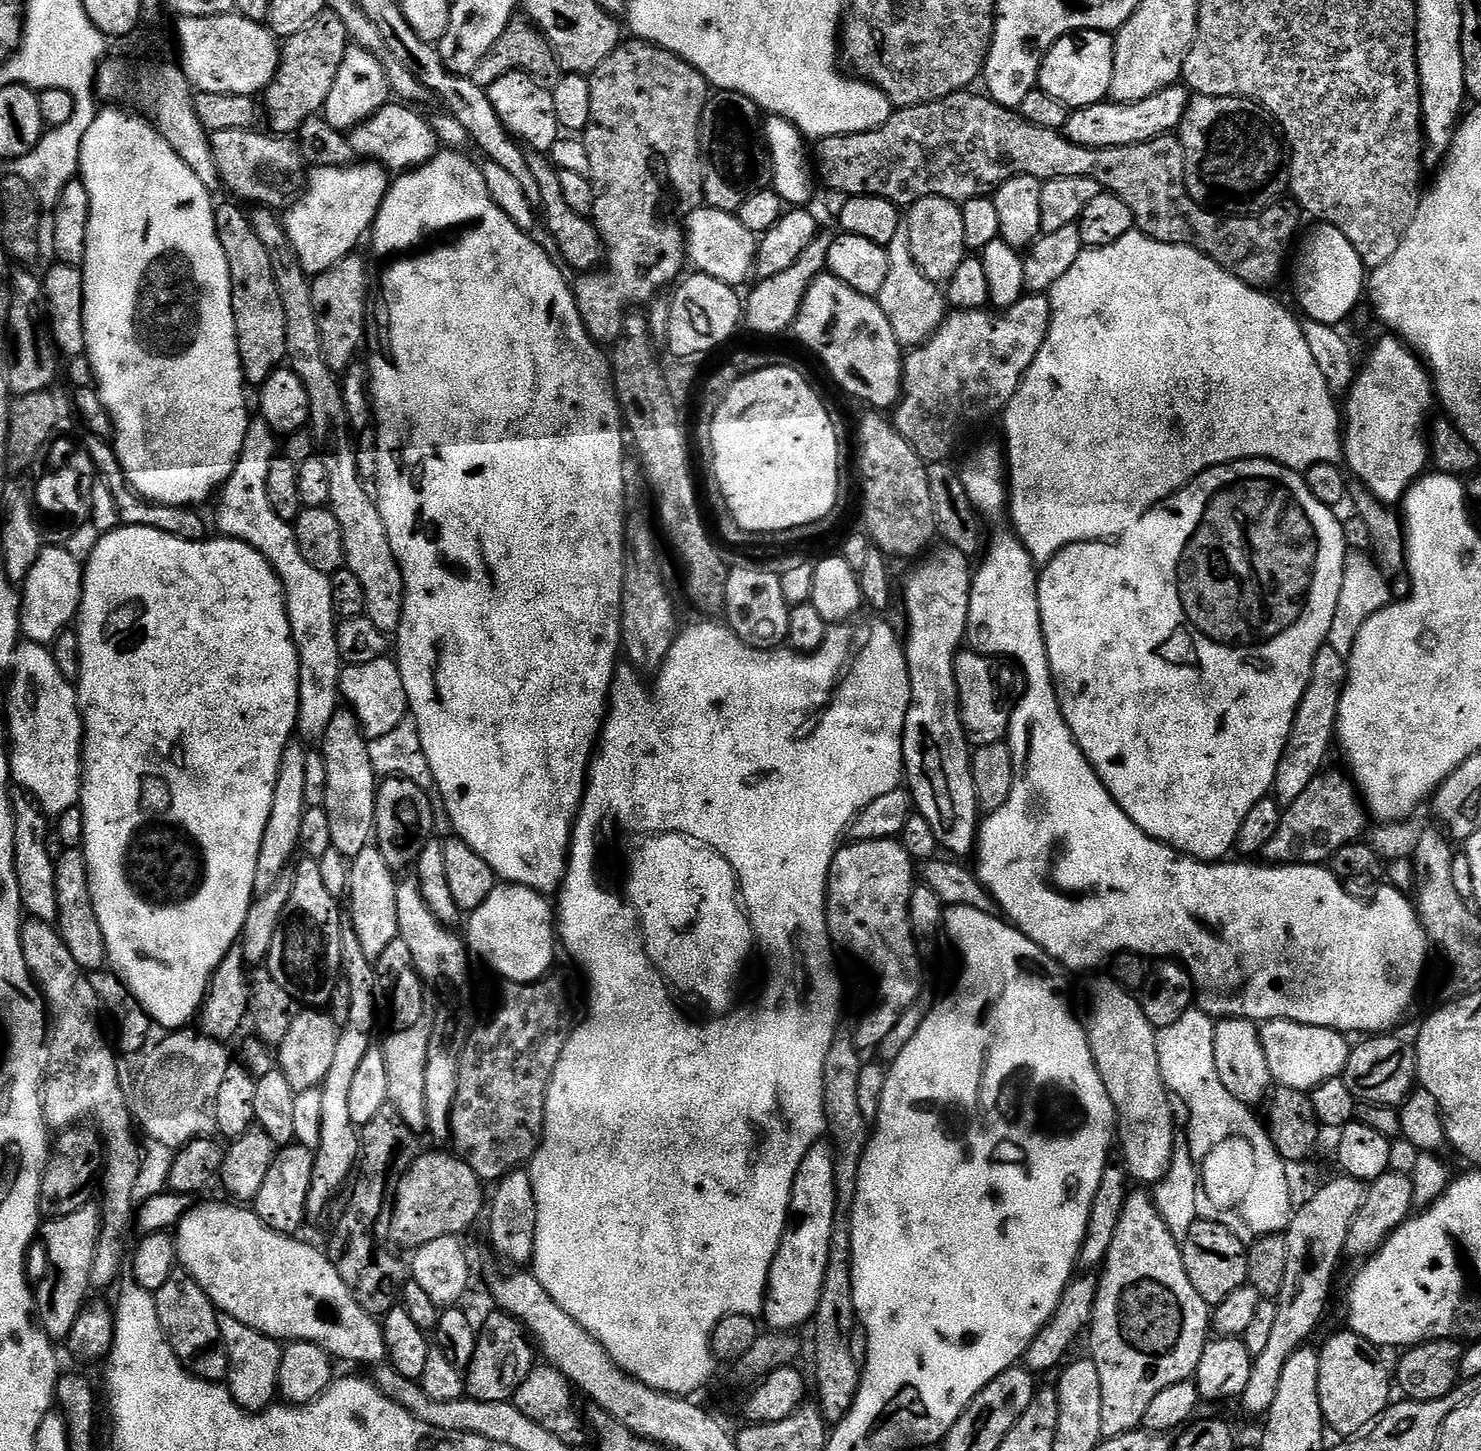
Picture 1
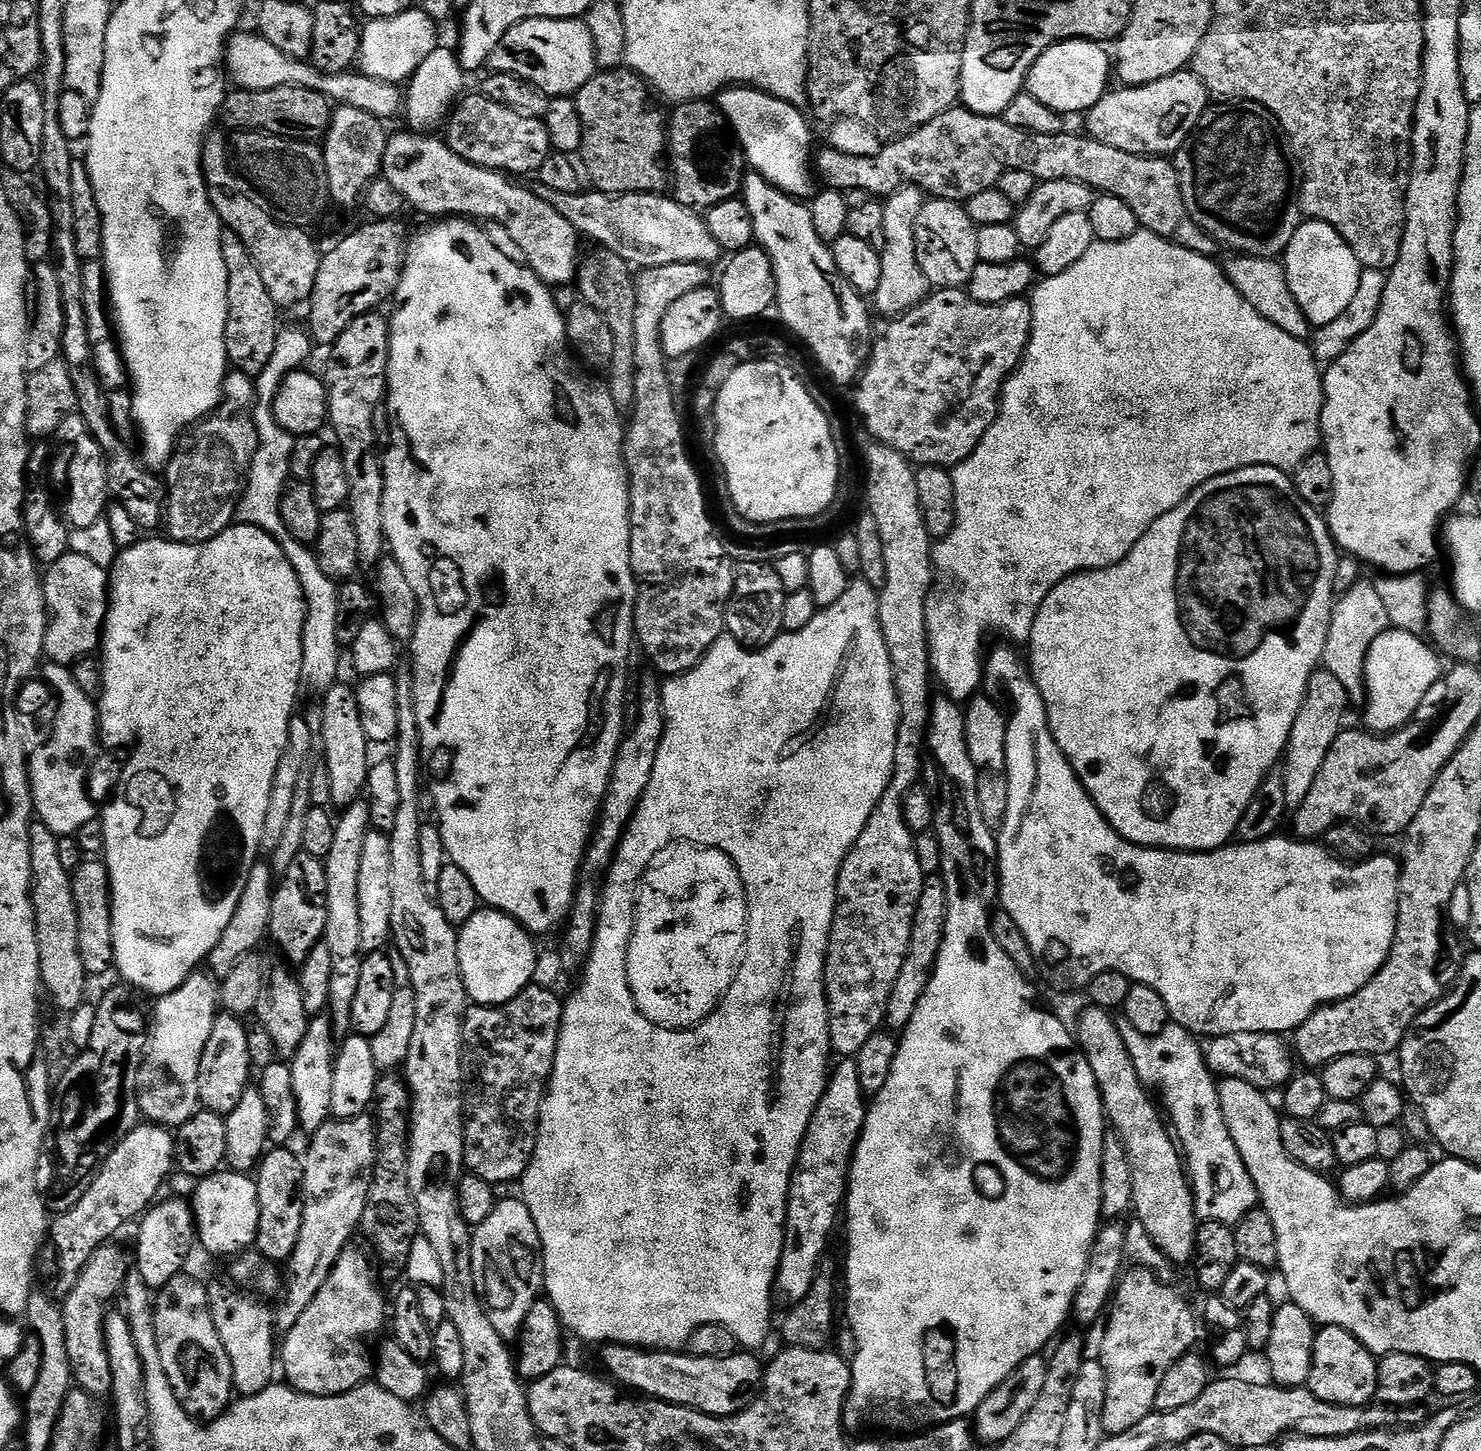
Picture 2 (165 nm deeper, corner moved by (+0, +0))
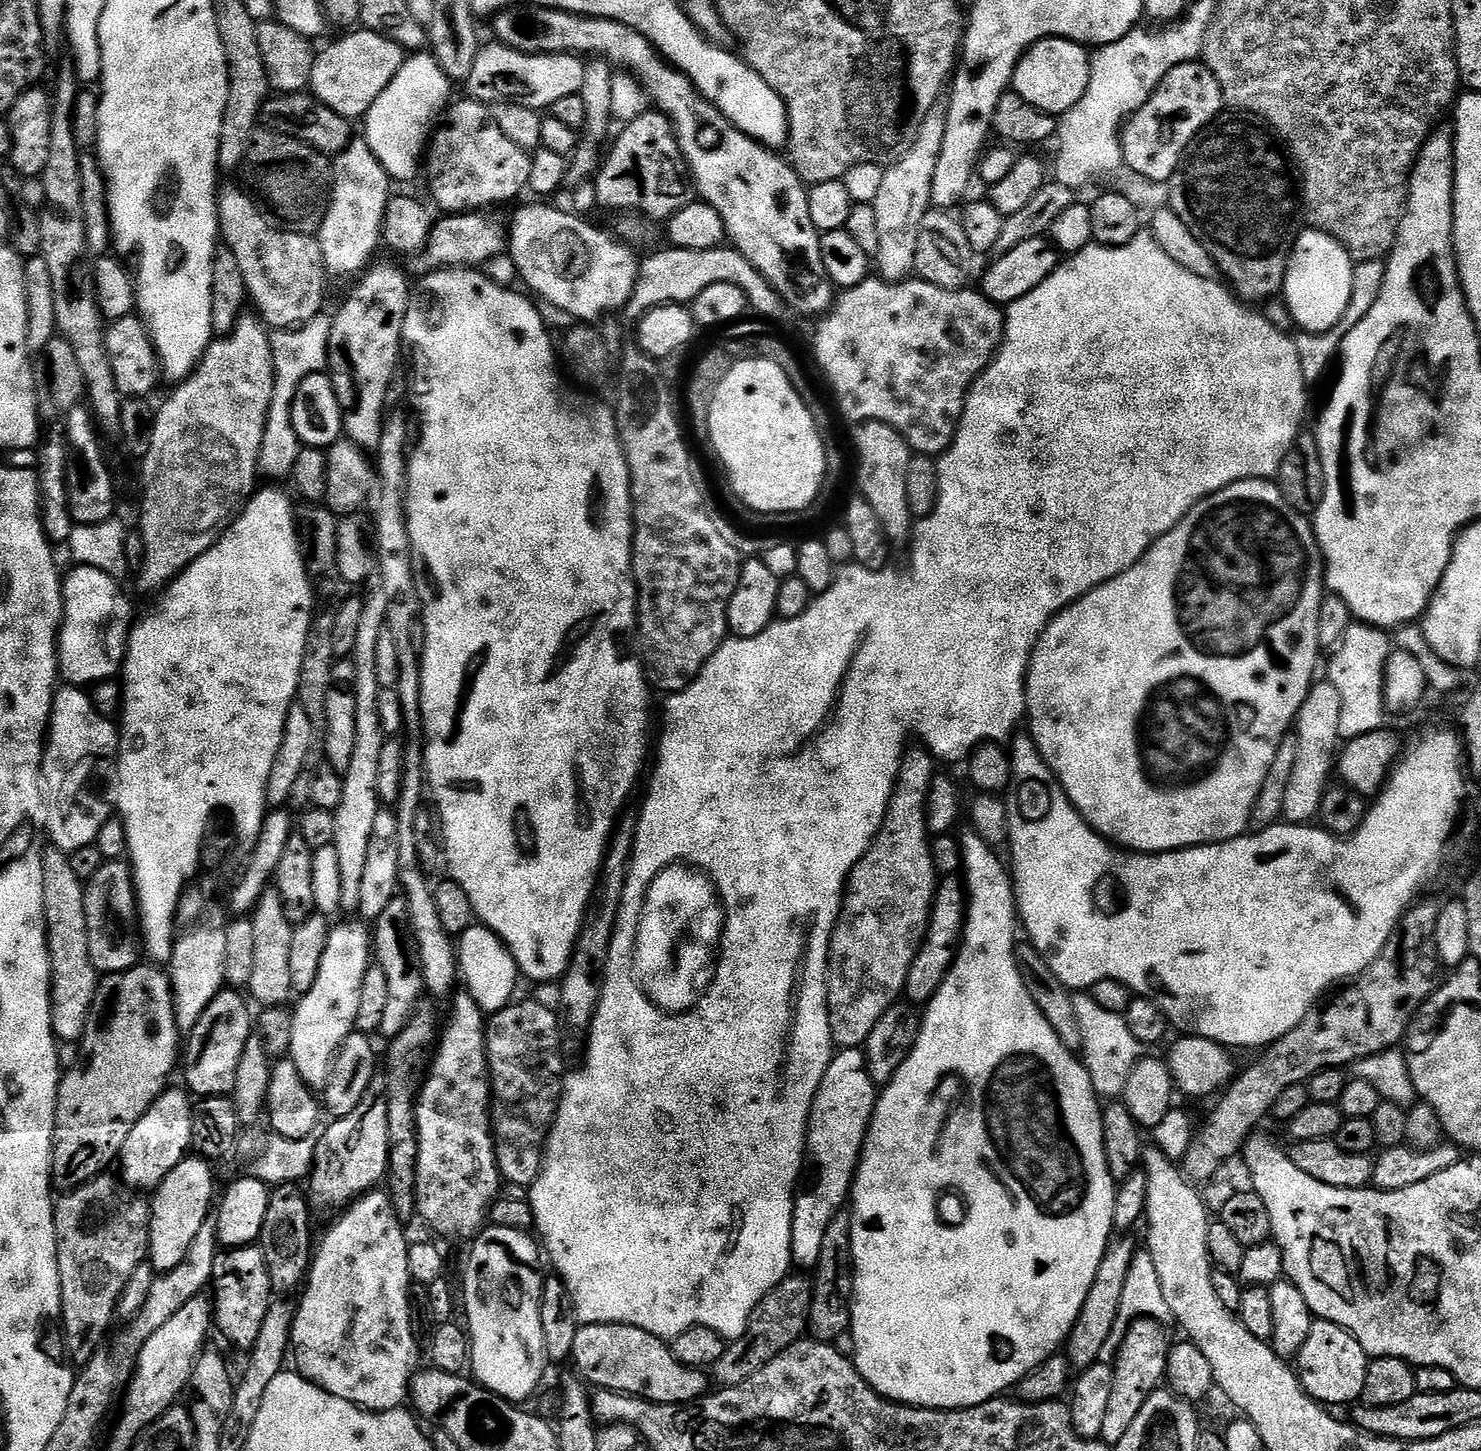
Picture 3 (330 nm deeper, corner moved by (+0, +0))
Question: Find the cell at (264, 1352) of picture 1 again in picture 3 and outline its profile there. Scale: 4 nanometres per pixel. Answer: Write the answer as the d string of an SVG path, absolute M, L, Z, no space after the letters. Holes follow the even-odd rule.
M258 1246L221 1251L214 1262L210 1299L214 1309L215 1331L220 1331L234 1347L251 1350L258 1342L266 1310L274 1299L272 1279L266 1270L266 1258Z

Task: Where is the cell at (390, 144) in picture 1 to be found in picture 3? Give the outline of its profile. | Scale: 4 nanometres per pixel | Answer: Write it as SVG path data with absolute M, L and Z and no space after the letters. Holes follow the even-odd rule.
M532 202L516 212L516 221L510 224L510 241L508 252L517 264L520 279L528 283L540 295L539 299L552 303L560 310L570 314L576 322L596 322L609 314L623 309L634 294L634 282L638 282L640 260L633 249L623 240L587 224L587 219L581 218L571 211L563 212L560 208L551 208L548 202Z

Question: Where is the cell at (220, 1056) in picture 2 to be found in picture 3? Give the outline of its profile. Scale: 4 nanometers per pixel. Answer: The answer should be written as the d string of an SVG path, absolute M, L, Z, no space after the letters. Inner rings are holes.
M225 990L217 994L214 1002L206 1006L202 1018L198 1020L198 1026L187 1037L186 1051L182 1056L183 1083L193 1097L231 1097L236 1088L242 1050L246 1050L246 1042L254 1035L254 1012L252 1016L248 1009L249 1001L244 1001L240 996L243 995L236 990Z

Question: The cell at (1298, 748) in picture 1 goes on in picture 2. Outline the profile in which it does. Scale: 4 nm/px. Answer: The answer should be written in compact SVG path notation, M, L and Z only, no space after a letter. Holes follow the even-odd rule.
M1318 670L1310 678L1308 689L1304 695L1302 706L1294 718L1294 726L1290 730L1288 746L1284 749L1282 767L1284 769L1284 781L1286 782L1286 802L1289 806L1295 806L1310 794L1310 786L1314 786L1314 777L1326 762L1326 754L1334 746L1334 738L1345 727L1344 711L1350 708L1350 701L1346 694L1346 686L1334 678L1334 674Z

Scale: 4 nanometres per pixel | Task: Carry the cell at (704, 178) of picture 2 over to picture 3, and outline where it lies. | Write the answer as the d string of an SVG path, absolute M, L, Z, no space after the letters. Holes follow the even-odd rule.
M645 110L621 128L624 129L620 137L611 141L612 149L609 152L607 149L602 167L594 177L596 203L601 209L609 208L619 214L632 214L639 210L649 221L667 222L675 212L694 200L693 189L680 181L689 175L689 171L672 121L659 110ZM660 188L664 192L660 192Z

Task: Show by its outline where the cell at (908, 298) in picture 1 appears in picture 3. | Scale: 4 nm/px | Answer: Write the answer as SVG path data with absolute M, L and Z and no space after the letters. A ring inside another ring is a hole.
M937 102L930 114L926 114L926 122L922 122L922 130L918 130L918 138L914 138L906 154L884 168L878 198L874 198L871 203L874 215L878 218L878 254L874 257L874 268L880 271L877 273L881 280L899 284L915 273L918 230L922 226L922 218L932 208L934 166L938 166L938 154L942 154L947 121L947 103Z

